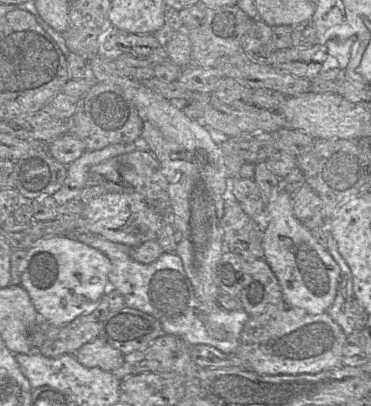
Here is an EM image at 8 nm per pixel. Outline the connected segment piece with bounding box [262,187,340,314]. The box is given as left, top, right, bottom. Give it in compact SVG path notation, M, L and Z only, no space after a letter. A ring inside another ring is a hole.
M283 187L266 202L267 227L262 246L264 259L280 284L285 303L312 314L321 314L333 303L339 284L340 268L333 257L316 241L293 214L292 194Z

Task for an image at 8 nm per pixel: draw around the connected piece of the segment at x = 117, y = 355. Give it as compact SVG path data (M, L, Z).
M99 337L82 345L73 355L83 366L97 367L109 372L119 368L125 356Z

